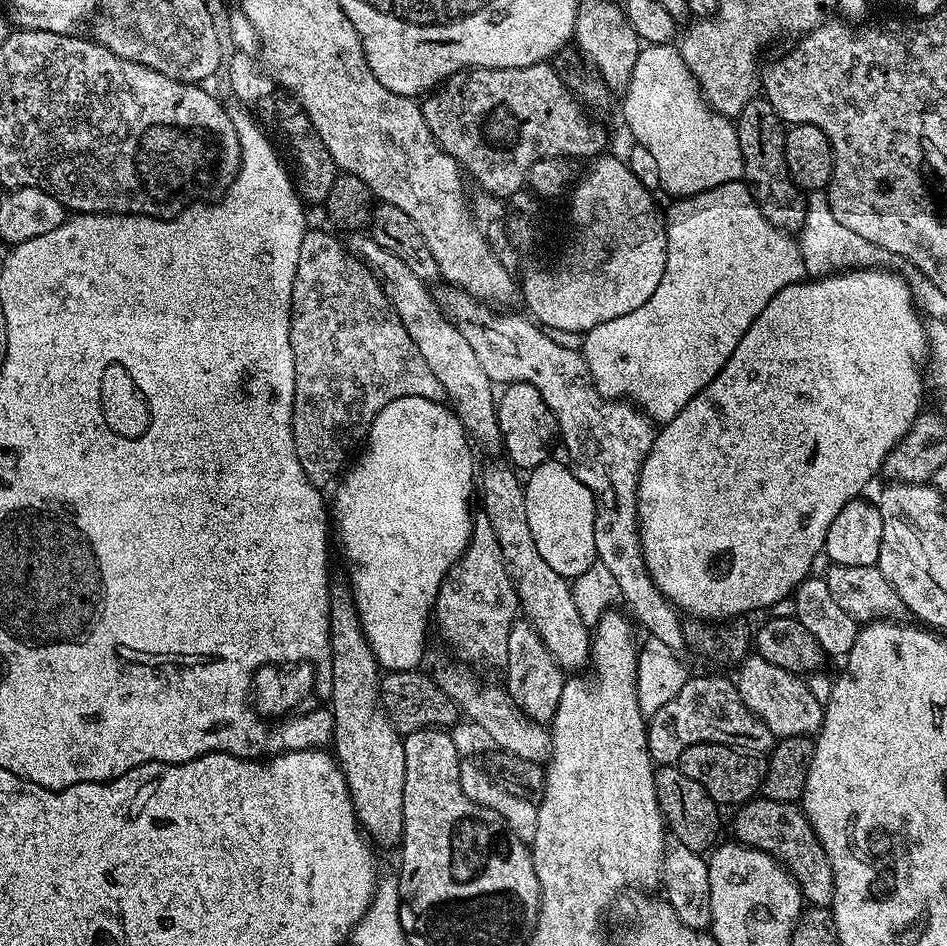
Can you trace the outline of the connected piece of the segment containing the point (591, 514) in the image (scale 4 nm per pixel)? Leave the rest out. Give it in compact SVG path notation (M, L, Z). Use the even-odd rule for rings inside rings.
M549 458L529 471L523 485L526 519L530 522L530 534L534 534L534 543L542 558L569 582L576 576L585 574L591 564L597 561L594 550L596 503L590 490L578 482L567 463L559 464L555 458Z

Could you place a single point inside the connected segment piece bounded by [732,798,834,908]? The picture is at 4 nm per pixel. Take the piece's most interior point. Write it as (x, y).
(781, 830)

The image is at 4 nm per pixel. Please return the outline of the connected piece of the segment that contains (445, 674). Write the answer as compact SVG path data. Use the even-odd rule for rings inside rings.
M463 662L444 664L434 672L436 684L457 705L459 711L469 716L501 752L509 752L518 758L526 758L535 764L544 764L552 750L552 733L543 723L532 720L522 711L507 687L483 684L472 677L473 669Z

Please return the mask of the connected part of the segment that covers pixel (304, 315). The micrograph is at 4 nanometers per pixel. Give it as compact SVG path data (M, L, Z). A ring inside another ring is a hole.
M305 231L302 246L298 246L298 270L292 283L290 346L294 350L296 367L292 407L294 448L298 450L298 462L302 462L309 484L331 485L345 471L353 455L352 448L361 447L362 438L367 437L382 406L403 396L445 399L442 382L434 378L430 366L426 366L422 354L418 354L414 338L406 334L384 292L384 285L367 264L357 260L328 232Z

